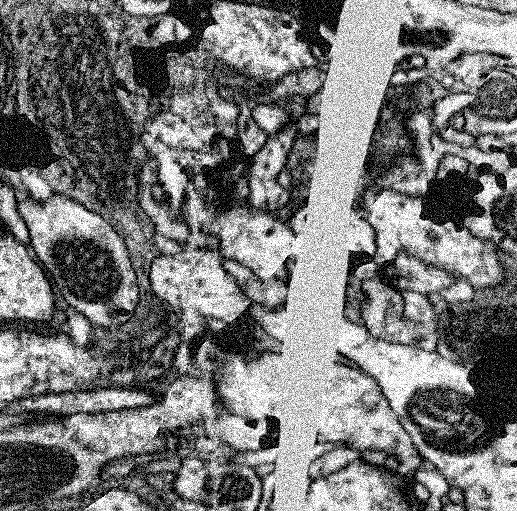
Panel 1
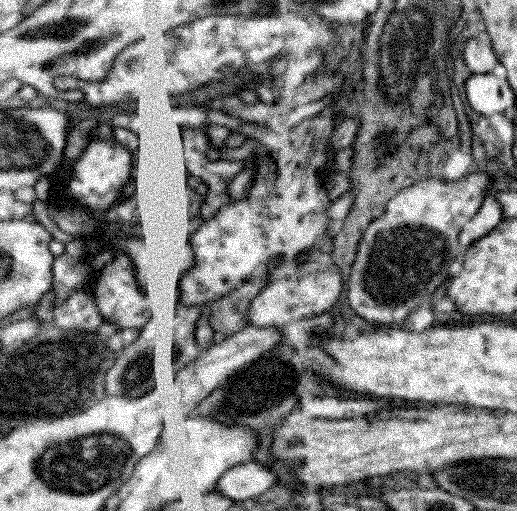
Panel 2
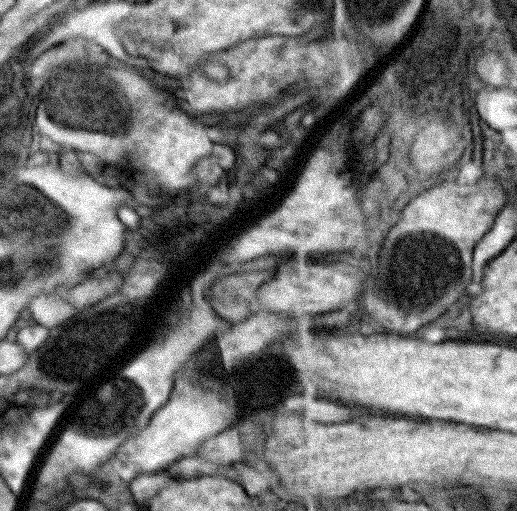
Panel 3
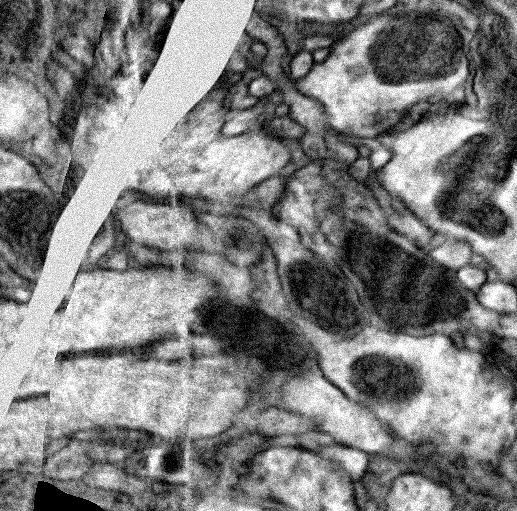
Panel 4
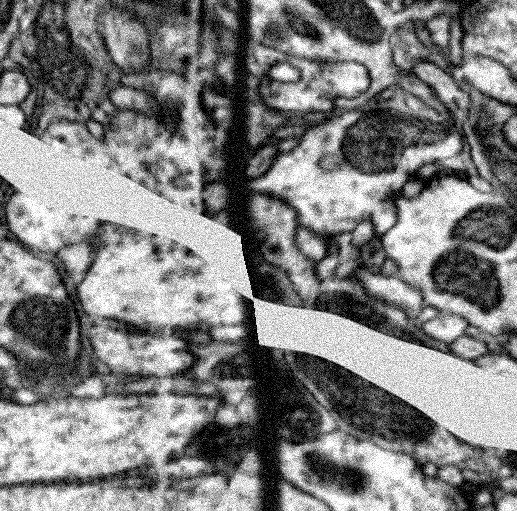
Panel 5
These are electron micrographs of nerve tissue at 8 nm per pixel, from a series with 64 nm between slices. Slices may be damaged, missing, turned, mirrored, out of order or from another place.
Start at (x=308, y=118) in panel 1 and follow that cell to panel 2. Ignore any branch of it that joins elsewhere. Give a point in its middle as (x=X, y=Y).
(x=97, y=179)

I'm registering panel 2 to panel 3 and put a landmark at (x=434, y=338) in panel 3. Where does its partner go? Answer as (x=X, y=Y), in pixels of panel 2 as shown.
(x=422, y=323)

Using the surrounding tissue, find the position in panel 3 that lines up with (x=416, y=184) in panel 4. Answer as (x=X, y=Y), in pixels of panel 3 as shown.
(x=88, y=238)

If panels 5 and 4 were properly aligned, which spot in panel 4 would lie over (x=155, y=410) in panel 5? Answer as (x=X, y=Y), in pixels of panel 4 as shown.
(x=172, y=283)

